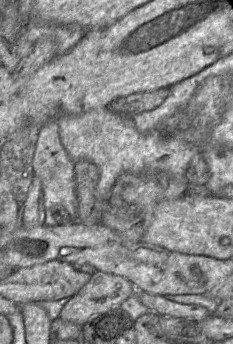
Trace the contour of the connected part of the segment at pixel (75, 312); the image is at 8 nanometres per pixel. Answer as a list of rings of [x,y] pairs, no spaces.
[[[95,271],[89,281],[69,298],[58,318],[82,326],[91,317],[118,308],[136,293],[134,285],[126,278]]]

